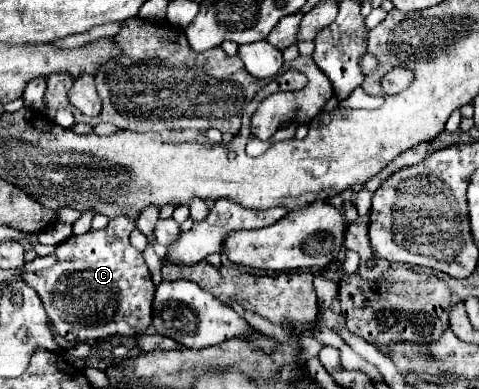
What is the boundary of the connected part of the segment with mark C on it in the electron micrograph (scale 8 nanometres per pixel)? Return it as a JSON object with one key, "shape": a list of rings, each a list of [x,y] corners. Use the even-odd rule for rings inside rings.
{"shape":[[[113,218],[103,230],[71,236],[51,256],[35,256],[21,266],[21,278],[39,294],[49,322],[69,342],[101,340],[115,334],[141,334],[151,326],[155,284],[143,254],[129,244],[135,220]]]}

